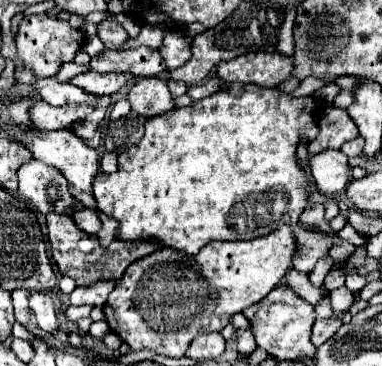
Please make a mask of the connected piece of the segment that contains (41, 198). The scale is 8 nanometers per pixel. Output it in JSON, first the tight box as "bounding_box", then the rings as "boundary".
{"bounding_box":[18,159,76,215],"boundary":[[[38,159],[18,169],[18,194],[44,215],[50,211],[64,213],[76,203],[68,191],[66,177]]]}

